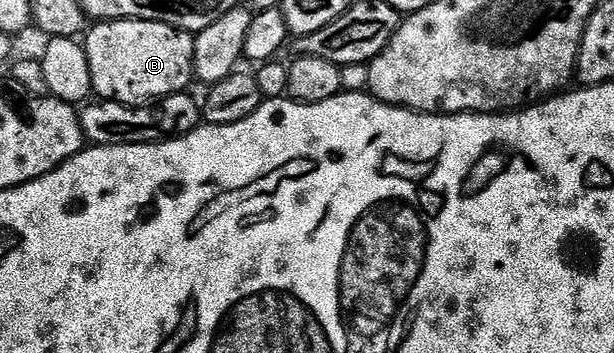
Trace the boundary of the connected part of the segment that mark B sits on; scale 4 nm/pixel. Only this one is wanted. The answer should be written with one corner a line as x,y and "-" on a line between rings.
106,19
89,30
84,37
84,48
86,50
86,58
88,59
88,67
92,75
92,83
94,84
93,92
99,93
97,96
103,101
115,101
121,105
141,106
143,103
154,103
164,97
170,97
173,93
181,93
189,90
190,77
195,76
194,72
194,38
195,34
188,33
184,29
174,29
170,25
165,25
159,21
136,21
133,19

